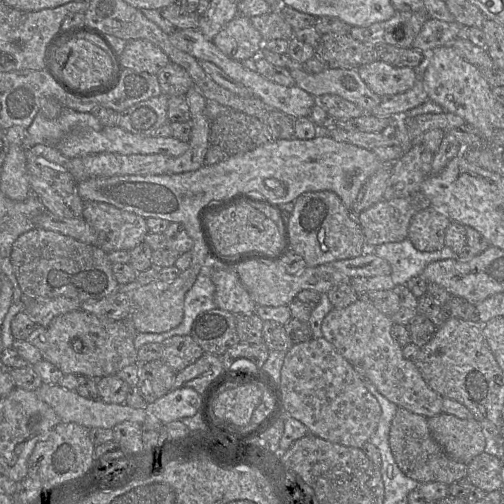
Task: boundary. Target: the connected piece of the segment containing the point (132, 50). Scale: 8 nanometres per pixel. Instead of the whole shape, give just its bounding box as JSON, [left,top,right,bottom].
[121,39,169,74]

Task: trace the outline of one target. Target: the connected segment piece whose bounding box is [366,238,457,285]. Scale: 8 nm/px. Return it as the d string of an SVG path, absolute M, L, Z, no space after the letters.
M406 238L401 242L390 242L375 247L366 247L391 266L391 278L395 285L405 285L412 277L421 275L424 268L435 261L457 259L457 254L445 246L439 251L418 251Z

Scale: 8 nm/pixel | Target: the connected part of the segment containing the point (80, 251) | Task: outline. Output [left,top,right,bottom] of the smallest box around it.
[11,228,119,304]

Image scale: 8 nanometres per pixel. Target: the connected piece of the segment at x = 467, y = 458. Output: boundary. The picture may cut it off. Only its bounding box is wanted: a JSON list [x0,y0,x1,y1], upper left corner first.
[427,413,486,465]

